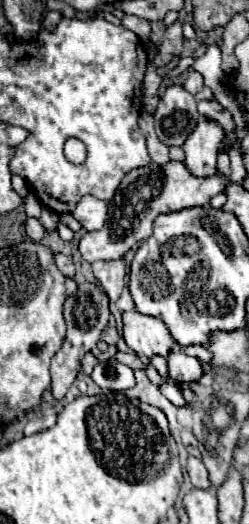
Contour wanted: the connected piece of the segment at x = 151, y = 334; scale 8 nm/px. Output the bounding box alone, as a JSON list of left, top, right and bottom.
[124,310,176,356]

